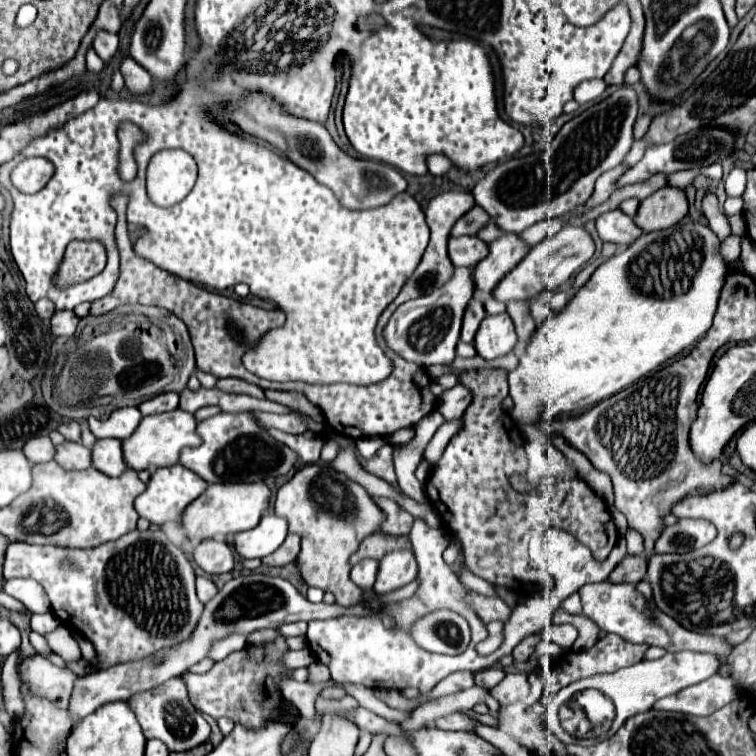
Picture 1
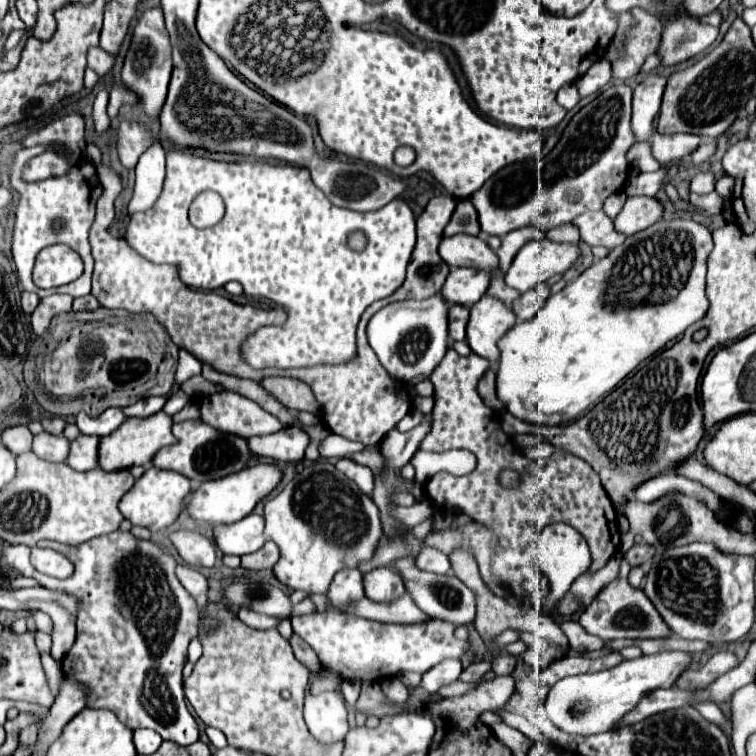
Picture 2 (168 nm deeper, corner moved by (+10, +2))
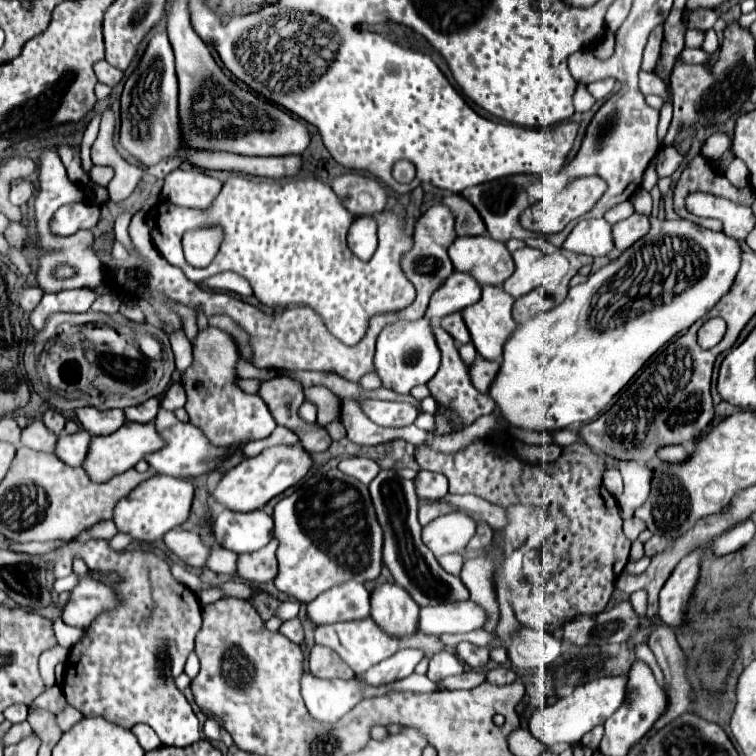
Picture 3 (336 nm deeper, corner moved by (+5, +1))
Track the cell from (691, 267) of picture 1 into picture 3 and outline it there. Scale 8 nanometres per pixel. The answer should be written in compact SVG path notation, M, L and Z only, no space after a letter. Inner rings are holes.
M651 216L651 230L637 242L633 244L629 250L625 250L615 262L607 264L605 268L593 272L589 276L589 280L585 284L579 284L575 288L569 290L569 296L565 298L563 304L555 306L553 310L541 312L537 318L531 318L529 322L517 326L517 330L511 334L511 338L505 342L503 348L503 368L499 368L493 384L489 386L489 396L495 400L495 404L499 406L501 416L519 428L529 428L529 430L543 430L543 432L557 432L563 430L567 426L573 424L585 424L595 420L613 400L613 396L635 376L635 372L663 346L667 344L677 332L681 332L683 328L687 330L695 320L703 318L733 286L733 280L739 272L741 266L741 244L735 238L725 236L723 232L713 232L707 228L701 228L689 220L659 220L655 216Z

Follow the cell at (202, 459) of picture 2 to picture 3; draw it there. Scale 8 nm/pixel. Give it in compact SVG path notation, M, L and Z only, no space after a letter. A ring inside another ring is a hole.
M161 408L157 412L155 418L155 428L161 434L161 438L165 440L165 446L153 454L147 454L145 460L149 462L149 466L157 472L157 474L167 474L167 476L185 476L185 478L193 478L193 476L201 476L207 474L211 470L215 470L217 466L223 464L223 458L227 454L225 448L215 448L209 446L205 434L201 430L197 430L193 424L183 424L175 418L173 412Z

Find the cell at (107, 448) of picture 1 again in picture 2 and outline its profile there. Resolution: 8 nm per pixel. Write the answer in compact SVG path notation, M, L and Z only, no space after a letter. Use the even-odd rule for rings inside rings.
M80 435L70 443L70 455L68 455L68 465L76 471L90 471L98 467L98 443L100 437L90 437L90 435Z

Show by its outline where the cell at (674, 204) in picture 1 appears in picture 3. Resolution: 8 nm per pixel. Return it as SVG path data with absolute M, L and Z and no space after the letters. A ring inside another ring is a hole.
M631 214L627 220L621 220L613 226L613 244L619 252L625 252L647 232L649 232L649 218L641 214Z

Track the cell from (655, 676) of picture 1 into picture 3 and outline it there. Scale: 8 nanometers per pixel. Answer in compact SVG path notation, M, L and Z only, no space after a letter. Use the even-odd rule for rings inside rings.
M627 676L591 680L583 686L577 686L569 696L559 698L555 704L545 704L529 720L531 734L539 742L543 742L547 748L581 740L597 724L603 724L605 718L609 718L609 714L613 714L613 710L617 710L617 706L621 706L621 698L625 698L625 678Z

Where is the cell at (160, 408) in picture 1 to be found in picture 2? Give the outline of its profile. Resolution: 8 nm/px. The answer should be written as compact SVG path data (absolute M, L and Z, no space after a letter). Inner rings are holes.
M146 397L134 405L124 407L124 413L126 417L150 417L158 413L164 407L164 403L166 403L166 397Z

